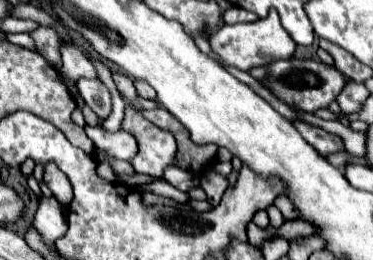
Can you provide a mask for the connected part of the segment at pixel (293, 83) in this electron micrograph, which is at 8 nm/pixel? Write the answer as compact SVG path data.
M287 59L287 61L275 61L267 67L255 67L249 71L257 81L263 81L263 85L283 103L289 107L301 109L305 113L315 113L317 109L329 107L329 103L337 97L337 93L345 85L345 77L335 69L315 59Z

